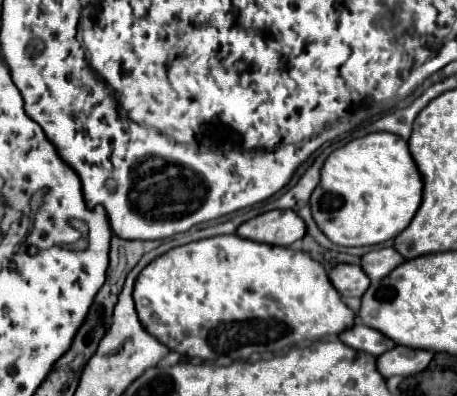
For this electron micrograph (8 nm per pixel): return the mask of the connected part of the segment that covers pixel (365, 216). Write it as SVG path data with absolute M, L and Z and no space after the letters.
M369 133L365 137L353 139L351 143L333 151L323 169L321 183L313 191L311 211L319 229L335 243L343 247L363 247L379 245L397 237L413 219L421 205L423 197L423 179L411 157L409 145L405 139L391 133Z

